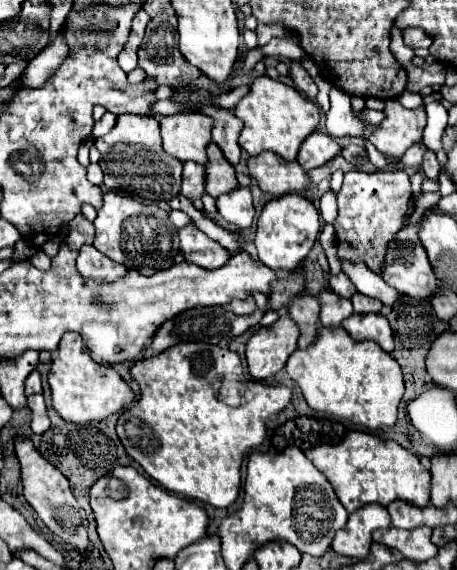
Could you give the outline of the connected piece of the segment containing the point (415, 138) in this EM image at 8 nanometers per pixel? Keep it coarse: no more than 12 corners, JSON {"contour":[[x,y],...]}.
{"contour":[[385,101],[379,125],[349,123],[397,165],[421,141],[425,107],[405,109]]}

